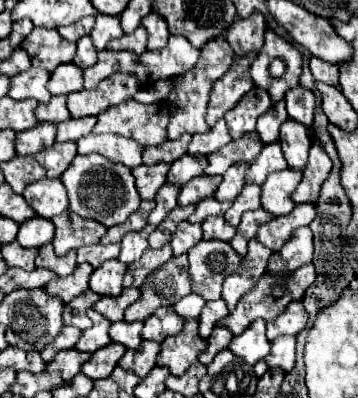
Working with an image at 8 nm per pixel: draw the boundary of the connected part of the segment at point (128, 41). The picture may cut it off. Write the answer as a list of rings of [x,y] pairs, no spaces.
[[[140,26],[136,32],[132,34],[124,34],[118,40],[110,40],[110,44],[106,46],[106,50],[112,52],[122,52],[122,50],[130,50],[134,54],[142,54],[146,50],[146,28]]]

